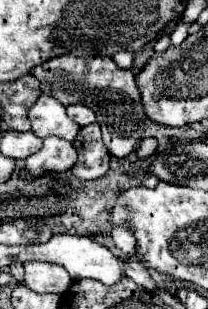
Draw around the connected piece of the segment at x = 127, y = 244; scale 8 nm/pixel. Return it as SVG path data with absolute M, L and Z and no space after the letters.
M115 227L111 231L111 237L113 237L113 243L115 243L115 247L119 249L121 255L127 257L135 251L135 237L127 227Z

